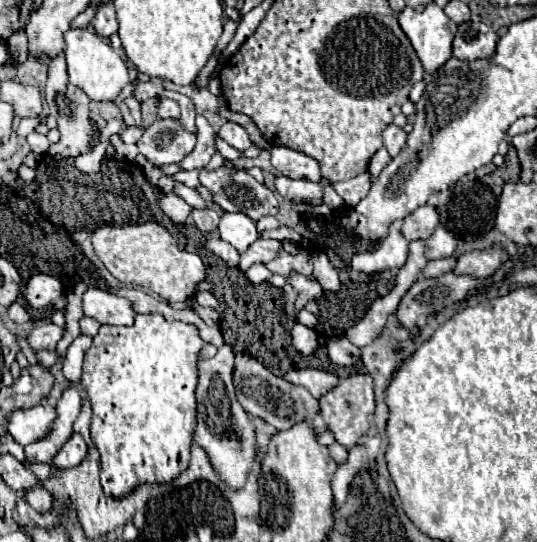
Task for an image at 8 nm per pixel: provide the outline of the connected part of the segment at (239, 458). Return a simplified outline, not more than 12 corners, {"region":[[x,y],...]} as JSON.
{"region":[[232,348],[200,358],[194,442],[232,488],[256,454]]}

